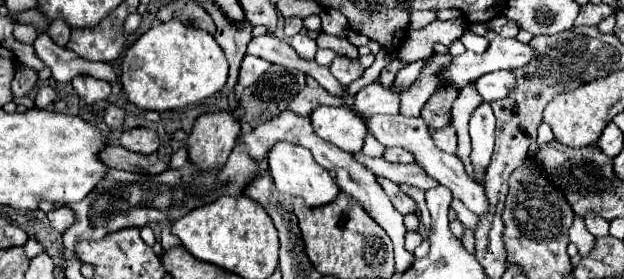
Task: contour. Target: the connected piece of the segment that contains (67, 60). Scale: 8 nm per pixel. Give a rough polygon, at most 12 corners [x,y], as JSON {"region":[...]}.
{"region":[[48,33],[34,41],[36,57],[60,83],[76,75],[114,81],[108,63],[94,63],[58,47]]}

